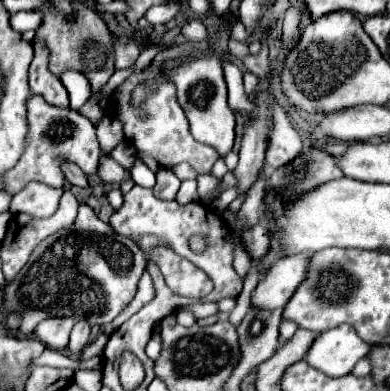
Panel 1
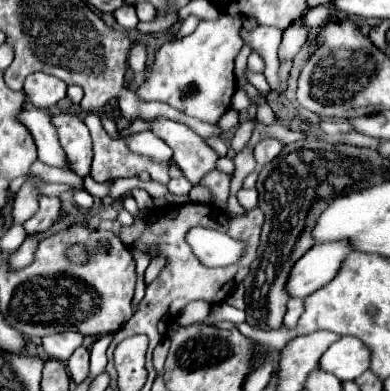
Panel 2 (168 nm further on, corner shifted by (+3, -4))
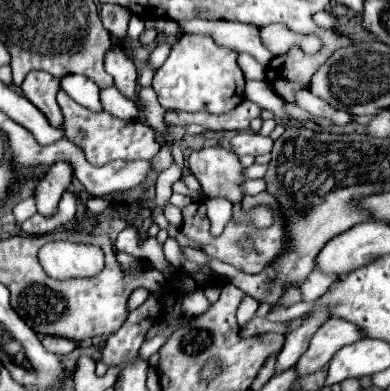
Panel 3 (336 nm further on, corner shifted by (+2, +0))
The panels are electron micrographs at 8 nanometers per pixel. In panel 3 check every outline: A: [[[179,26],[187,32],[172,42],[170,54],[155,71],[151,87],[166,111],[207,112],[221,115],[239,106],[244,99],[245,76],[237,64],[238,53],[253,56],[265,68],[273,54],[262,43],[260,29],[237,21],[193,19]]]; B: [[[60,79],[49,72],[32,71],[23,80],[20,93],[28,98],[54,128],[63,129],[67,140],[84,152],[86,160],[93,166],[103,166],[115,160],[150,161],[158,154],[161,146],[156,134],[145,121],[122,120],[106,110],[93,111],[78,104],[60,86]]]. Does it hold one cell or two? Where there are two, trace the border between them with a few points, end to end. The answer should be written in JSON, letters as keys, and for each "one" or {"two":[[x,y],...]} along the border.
{"A":{"two":[[187,33],[209,35],[219,45],[233,49],[237,53]]},"B":{"two":[[61,87],[56,95],[56,103],[63,116],[63,128]]}}

